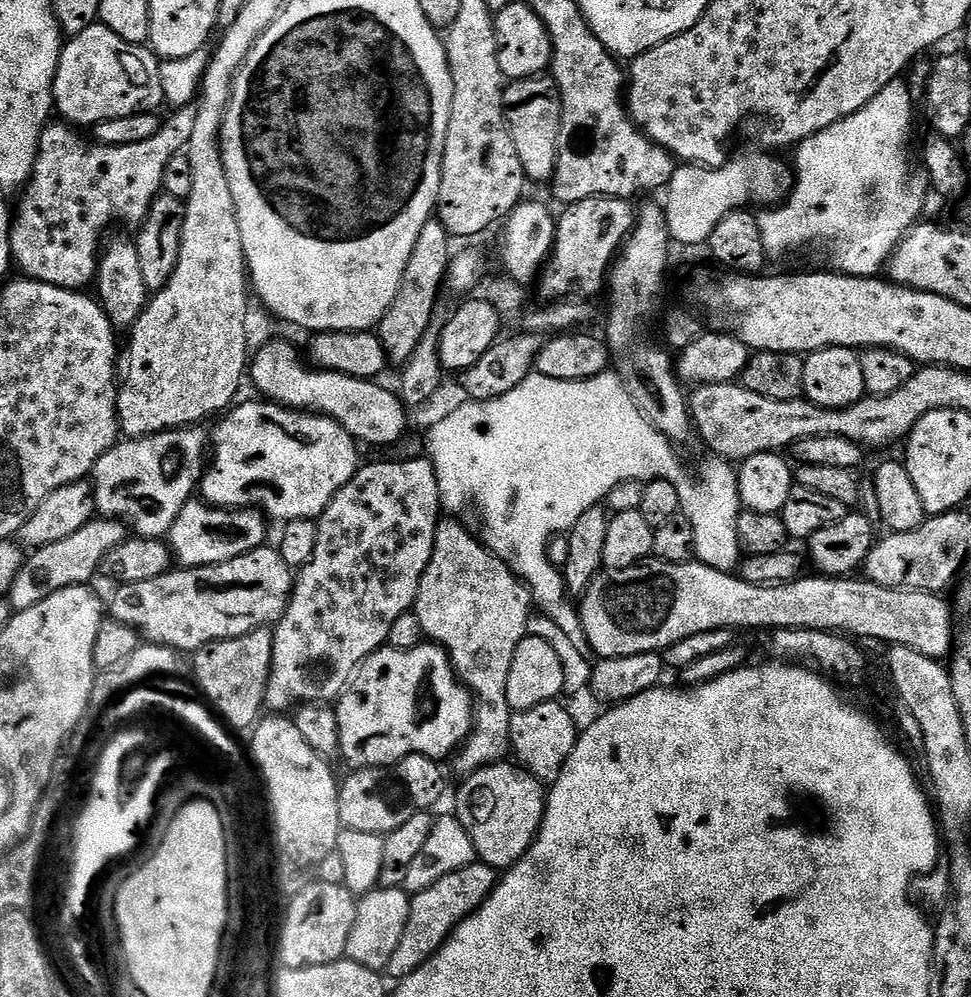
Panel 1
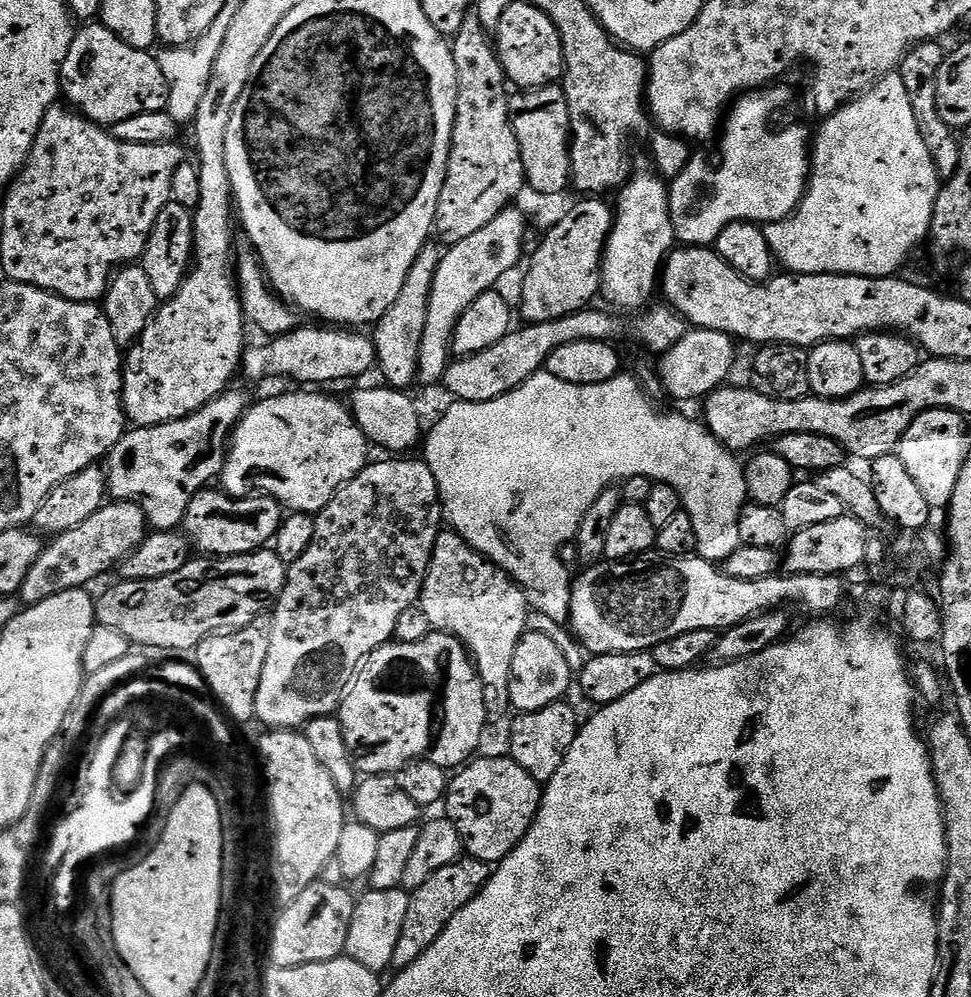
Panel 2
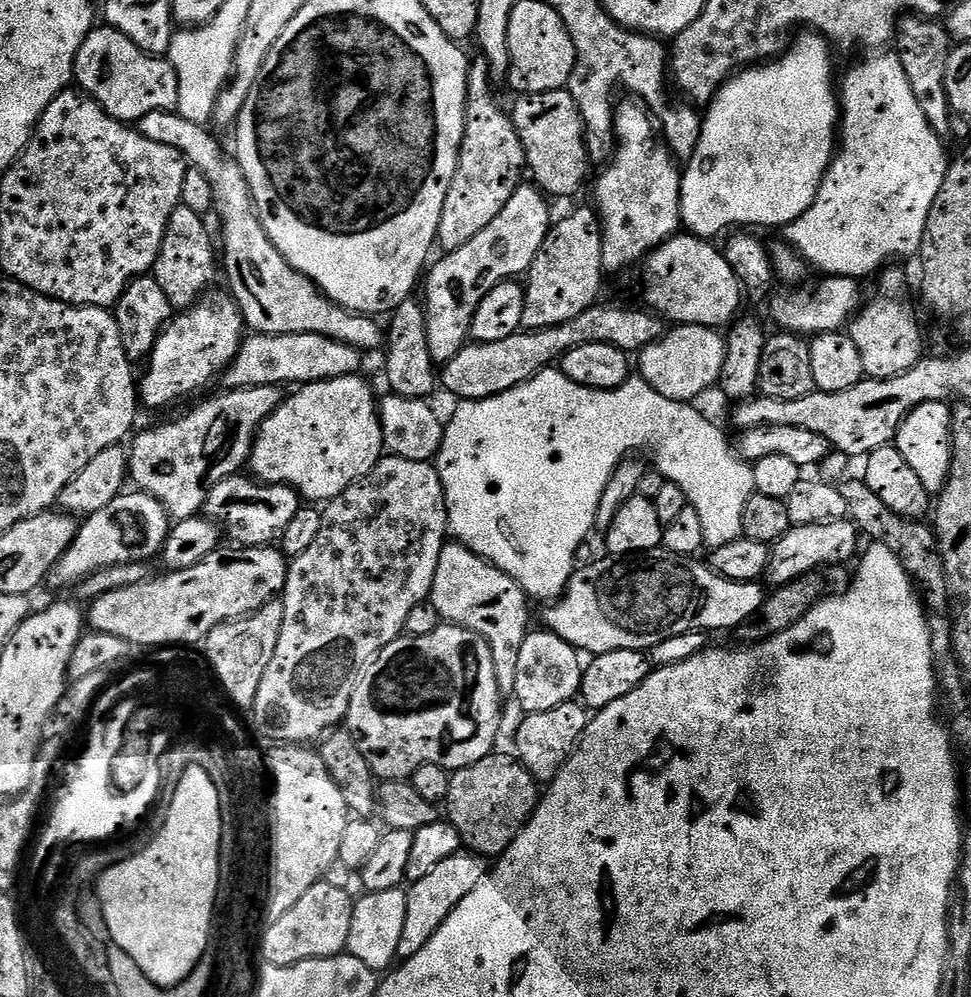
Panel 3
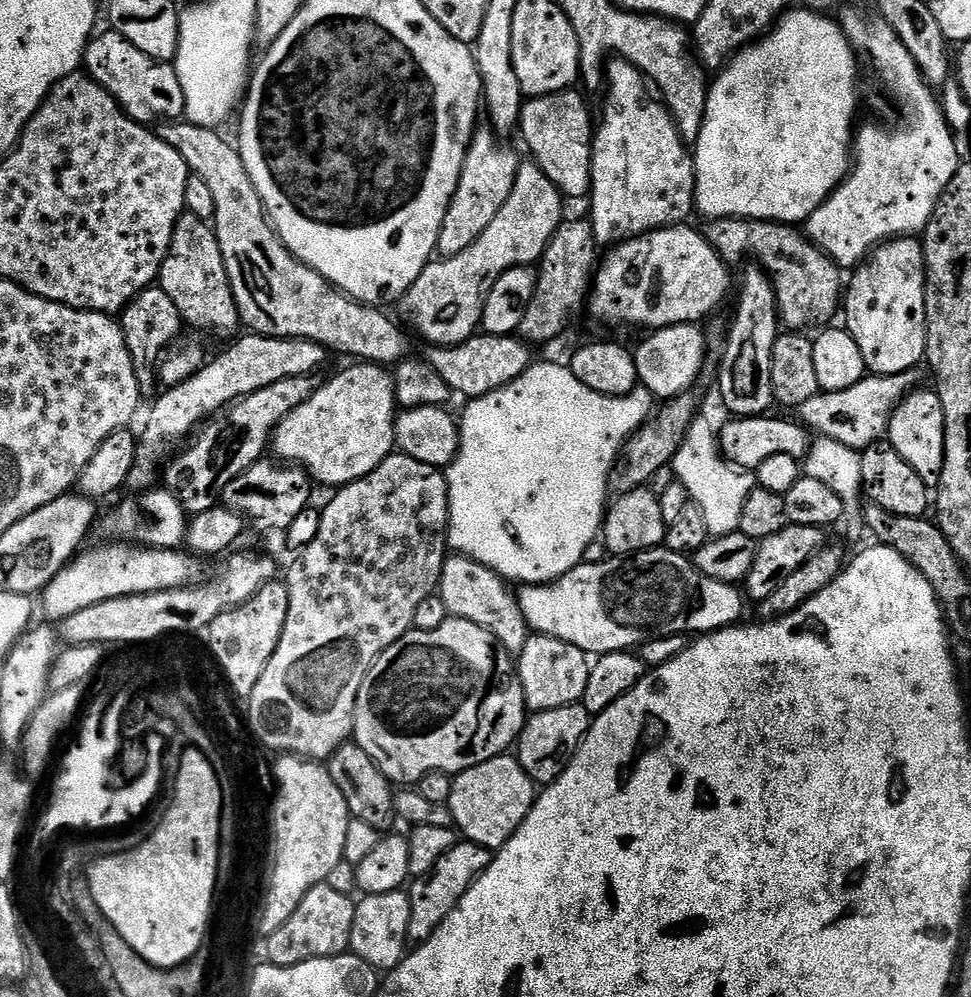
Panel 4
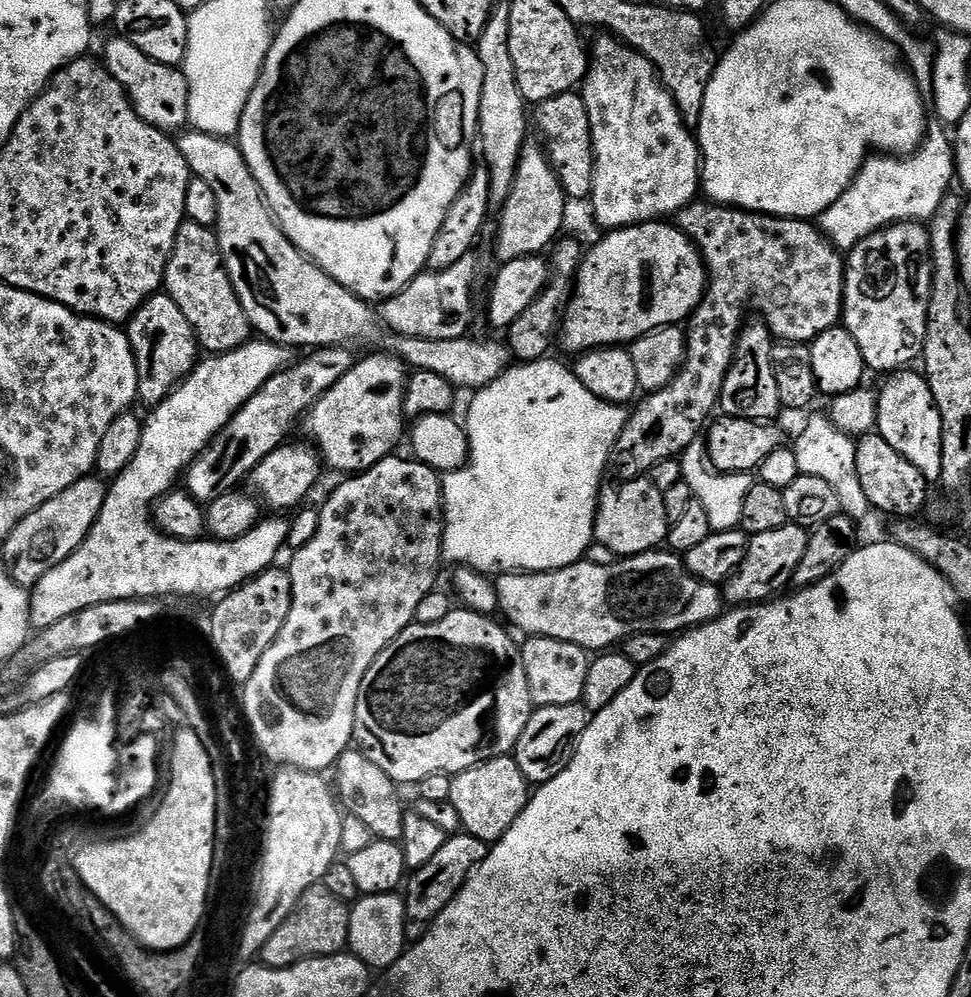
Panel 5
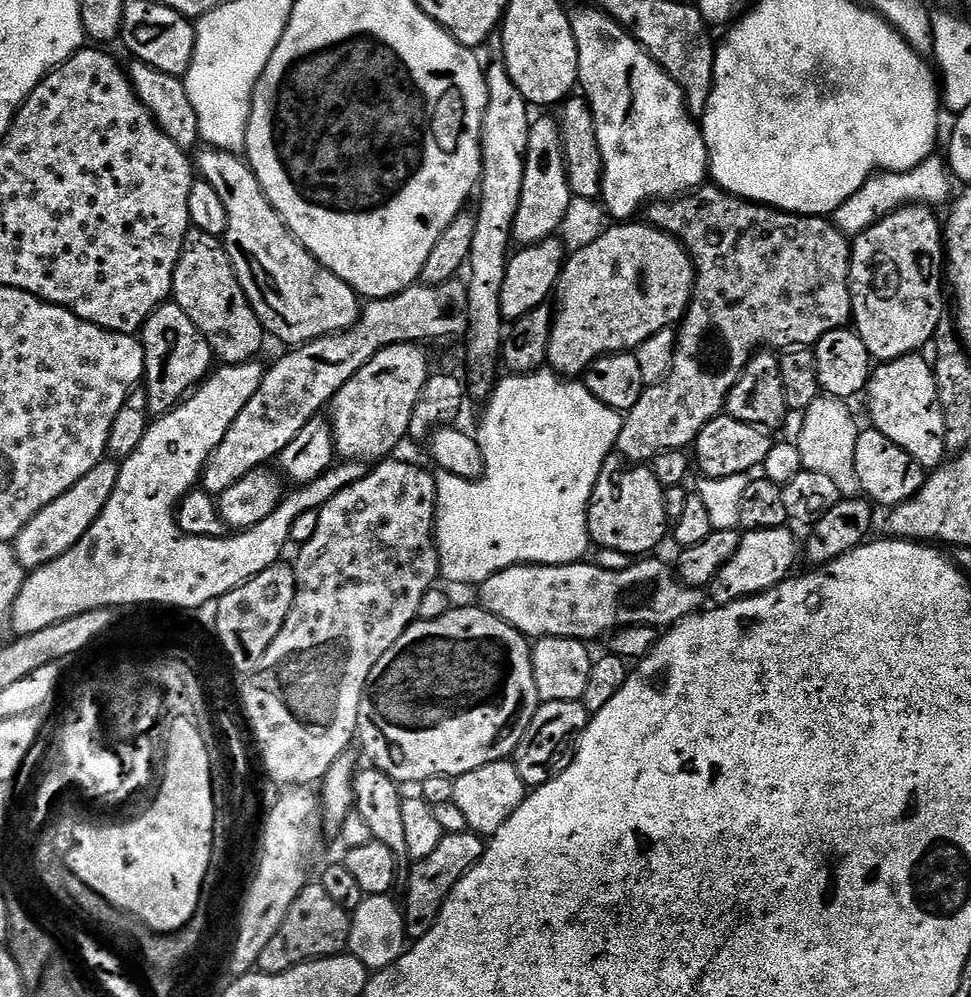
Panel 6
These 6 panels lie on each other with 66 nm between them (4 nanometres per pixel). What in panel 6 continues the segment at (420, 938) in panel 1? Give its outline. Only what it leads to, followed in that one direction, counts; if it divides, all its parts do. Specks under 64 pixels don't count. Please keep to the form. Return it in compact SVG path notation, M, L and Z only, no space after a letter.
M469 830L462 834L445 834L442 842L426 858L411 865L412 873L408 876L408 901L403 901L402 908L406 913L406 928L409 933L423 934L432 927L433 920L450 898L454 886L484 856L485 837Z

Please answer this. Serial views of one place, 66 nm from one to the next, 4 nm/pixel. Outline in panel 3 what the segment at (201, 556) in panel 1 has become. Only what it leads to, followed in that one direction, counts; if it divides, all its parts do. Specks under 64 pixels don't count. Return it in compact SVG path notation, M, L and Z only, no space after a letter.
M247 475L228 476L218 486L208 492L202 509L203 515L219 524L229 541L245 548L272 546L279 541L280 535L290 526L294 514L302 506L302 497L288 484L265 484Z

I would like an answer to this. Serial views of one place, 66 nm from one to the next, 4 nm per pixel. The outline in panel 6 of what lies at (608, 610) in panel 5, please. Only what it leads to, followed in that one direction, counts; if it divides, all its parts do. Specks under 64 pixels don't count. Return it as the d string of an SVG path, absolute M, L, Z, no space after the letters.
M640 558L629 568L599 568L589 562L574 564L515 564L501 572L495 572L479 585L479 603L485 612L502 618L514 626L523 636L561 636L592 642L595 636L607 637L618 628L635 624L648 624L657 630L667 630L686 616L694 616L706 604L706 596L699 588L690 588L668 564L656 558Z

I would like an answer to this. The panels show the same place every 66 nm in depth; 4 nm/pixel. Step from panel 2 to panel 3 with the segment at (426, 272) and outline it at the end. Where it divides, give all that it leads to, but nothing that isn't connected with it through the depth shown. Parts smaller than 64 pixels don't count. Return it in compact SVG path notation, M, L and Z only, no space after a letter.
M407 298L391 313L389 324L386 324L386 349L388 348L388 361L384 364L384 372L388 375L388 384L393 393L403 396L405 400L423 400L431 397L431 392L438 388L438 365L432 359L426 338L426 318L424 305L419 299Z

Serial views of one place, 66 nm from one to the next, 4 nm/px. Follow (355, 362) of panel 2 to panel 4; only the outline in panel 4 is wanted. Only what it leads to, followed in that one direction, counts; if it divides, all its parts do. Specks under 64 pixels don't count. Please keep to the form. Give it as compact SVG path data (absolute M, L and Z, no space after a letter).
M247 335L233 339L229 343L233 344L225 352L218 353L213 360L211 357L203 368L186 378L186 382L173 388L164 388L155 397L156 405L148 412L144 433L139 433L136 441L134 466L128 475L129 489L151 489L157 483L158 469L173 455L177 447L175 444L179 440L187 441L201 422L223 413L220 411L224 407L225 411L237 400L266 386L274 386L274 382L282 382L282 378L312 376L330 359L328 349L320 344L313 344L310 340L280 340L276 336Z

